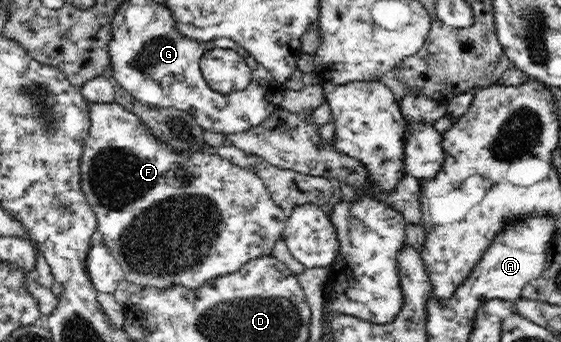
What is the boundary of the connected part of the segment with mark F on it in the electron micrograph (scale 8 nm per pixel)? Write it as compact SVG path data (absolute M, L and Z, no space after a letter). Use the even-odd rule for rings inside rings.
M115 101L111 104L90 104L89 120L90 125L84 134L85 144L81 157L81 188L90 207L94 210L97 231L102 233L104 244L121 265L127 282L144 288L150 286L164 289L178 285L188 289L198 289L212 278L237 272L247 262L273 253L274 242L283 235L288 213L272 199L265 183L253 170L234 165L231 161L220 157L216 149L210 145L200 153L176 150L171 145L161 142L137 115Z

